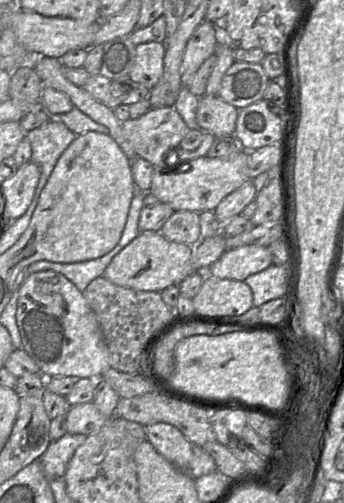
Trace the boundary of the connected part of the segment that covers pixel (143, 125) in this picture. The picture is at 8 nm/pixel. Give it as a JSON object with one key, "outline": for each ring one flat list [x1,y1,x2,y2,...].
{"outline":[[175,107,151,108,138,119,128,119,122,123,124,133,136,155,150,162,153,167,163,166,164,158,170,154,171,146,178,148,190,130]]}

